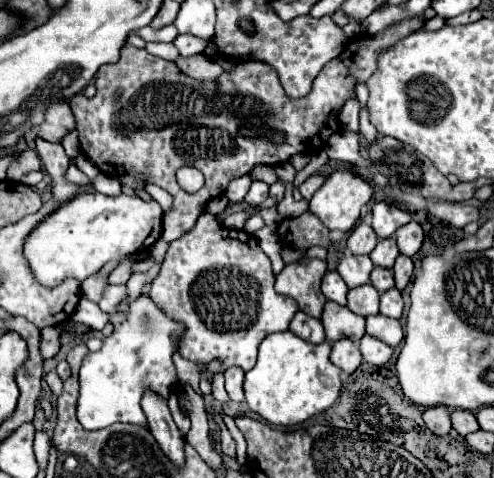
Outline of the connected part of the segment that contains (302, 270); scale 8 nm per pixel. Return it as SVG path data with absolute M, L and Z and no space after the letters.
M303 258L291 264L277 274L275 290L283 296L295 298L301 312L321 318L327 298L321 294L321 278L327 272L327 262L319 258Z

